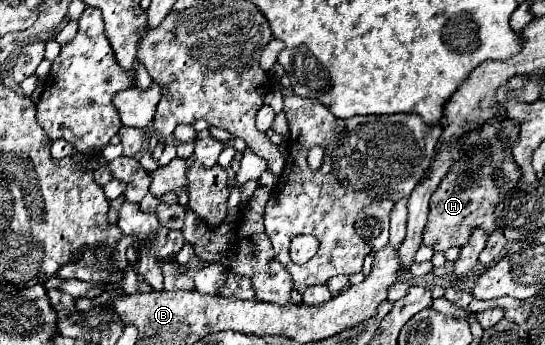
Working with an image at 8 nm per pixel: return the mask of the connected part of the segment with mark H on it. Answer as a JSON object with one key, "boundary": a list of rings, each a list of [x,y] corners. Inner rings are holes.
{"boundary":[[[490,119],[490,123],[484,123],[478,131],[472,131],[462,137],[464,153],[462,157],[450,167],[448,175],[442,179],[438,189],[434,191],[430,199],[430,213],[428,223],[424,229],[422,243],[432,247],[434,251],[446,251],[450,247],[462,247],[466,243],[466,237],[470,237],[470,229],[482,227],[486,233],[492,233],[496,229],[494,221],[494,207],[502,201],[508,189],[512,189],[518,183],[518,165],[512,161],[512,151],[502,149],[504,135],[496,135],[500,131],[502,119]],[[494,167],[500,167],[506,177],[510,177],[510,183],[506,189],[498,189],[492,181]]]}

